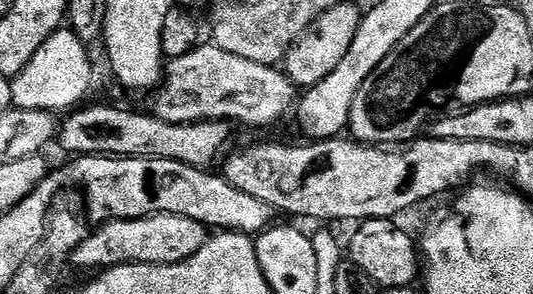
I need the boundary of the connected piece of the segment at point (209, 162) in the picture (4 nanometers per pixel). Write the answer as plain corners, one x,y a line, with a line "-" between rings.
106,103
86,106
71,110
65,116
67,119
61,120
56,136
57,146
71,151
69,154
74,157
111,155
117,159
167,159
210,169
218,158
218,162
223,158
232,129
229,122
221,119
205,119
202,123
166,123
153,113
141,115
138,111
125,111

